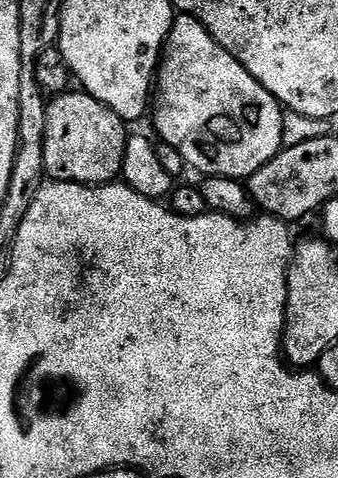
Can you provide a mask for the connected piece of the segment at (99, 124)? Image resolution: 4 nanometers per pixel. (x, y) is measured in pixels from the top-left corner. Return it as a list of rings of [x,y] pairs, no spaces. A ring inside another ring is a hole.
[[[67,90],[47,103],[48,126],[44,134],[44,166],[51,181],[66,180],[69,184],[97,186],[117,181],[122,174],[124,150],[128,139],[127,125],[111,108],[104,106],[85,90]]]

